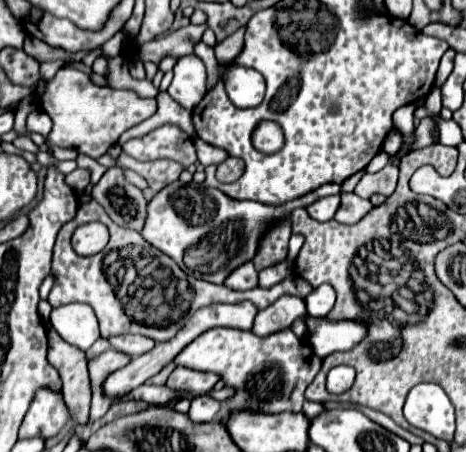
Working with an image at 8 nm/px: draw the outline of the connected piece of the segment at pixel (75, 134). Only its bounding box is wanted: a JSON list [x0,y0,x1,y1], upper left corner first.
[38,68,156,158]

